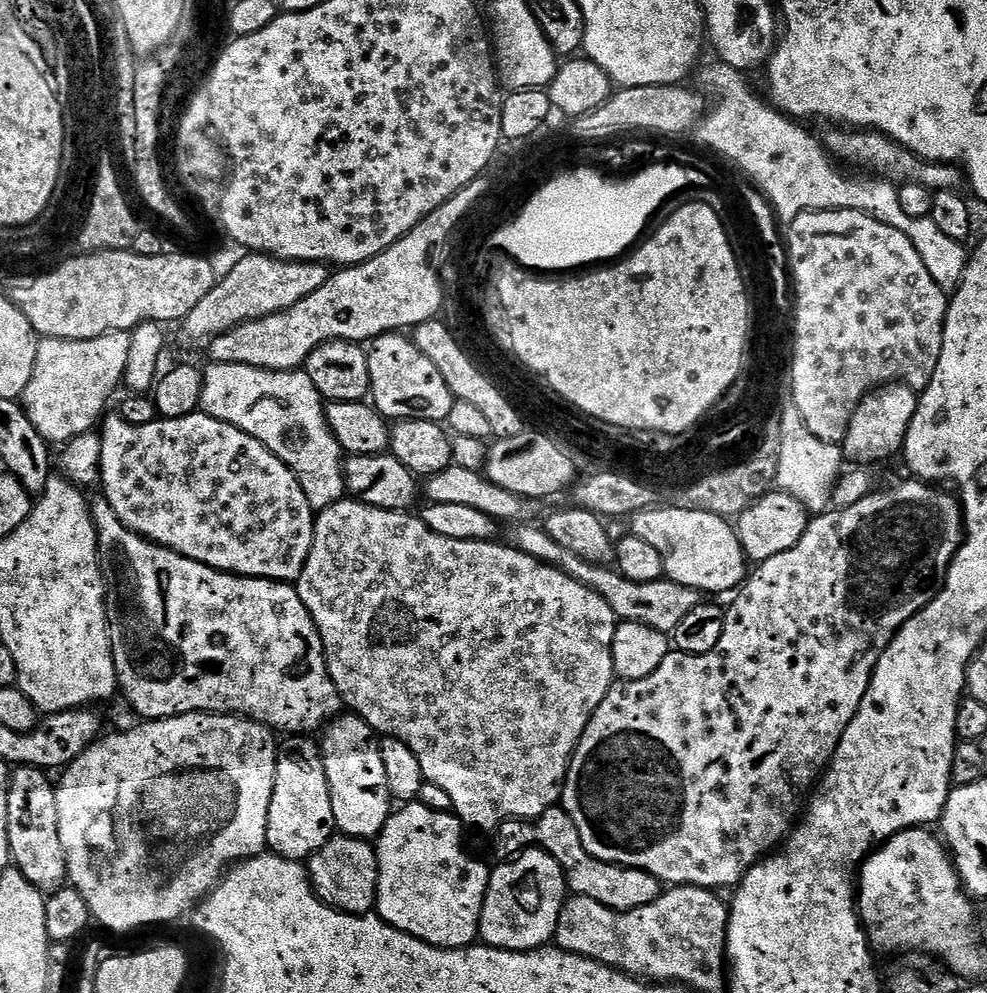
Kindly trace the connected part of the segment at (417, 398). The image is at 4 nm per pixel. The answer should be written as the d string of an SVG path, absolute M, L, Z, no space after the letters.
M385 334L371 341L367 349L370 366L371 403L381 416L392 422L402 420L447 421L454 403L446 378L438 374L438 366L418 350L416 343L404 334Z

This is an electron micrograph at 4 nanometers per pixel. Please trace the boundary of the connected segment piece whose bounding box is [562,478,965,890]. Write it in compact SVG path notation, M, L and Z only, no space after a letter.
M907 479L885 492L873 490L854 506L828 510L809 519L808 529L795 546L782 554L774 554L774 558L759 561L735 593L736 601L727 605L722 638L718 638L718 646L714 646L714 650L701 656L672 650L666 658L662 658L662 666L658 666L654 674L613 683L598 710L594 710L576 753L572 755L568 777L564 780L562 807L568 813L571 827L578 830L578 838L588 853L608 864L646 870L668 886L735 889L740 879L791 833L794 821L805 807L806 797L817 787L822 773L831 765L846 726L850 726L854 714L858 714L858 706L862 706L862 698L866 698L866 690L880 655L896 637L897 630L932 601L938 591L938 581L943 582L948 577L948 567L964 543L964 509L959 499L951 491L939 492L936 489L939 487L931 483Z

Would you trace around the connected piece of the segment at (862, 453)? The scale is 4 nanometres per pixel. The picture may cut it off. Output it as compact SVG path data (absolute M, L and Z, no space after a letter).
M886 384L865 395L850 418L843 442L844 455L849 461L857 460L857 465L872 466L879 460L888 460L899 453L904 446L904 439L910 430L910 422L916 413L918 396L906 384Z

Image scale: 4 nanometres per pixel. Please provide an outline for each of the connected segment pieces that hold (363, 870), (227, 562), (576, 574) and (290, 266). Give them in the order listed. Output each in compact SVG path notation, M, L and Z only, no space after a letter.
M333 835L326 846L310 857L306 867L312 890L322 903L339 912L349 912L351 916L366 916L375 909L378 862L376 849L369 841L358 840L355 836Z
M199 410L177 420L157 418L150 421L148 425L128 424L125 417L120 414L111 416L109 415L103 421L102 429L104 430L101 429L98 434L102 446L102 462L100 463L100 484L102 489L104 488L102 496L110 502L114 514L118 514L118 518L131 532L137 532L145 540L151 540L153 544L161 544L162 547L174 550L194 562L202 562L206 566L215 568L217 572L231 572L233 576L253 576L259 580L281 582L294 582L300 577L306 566L306 558L310 554L310 546L316 529L316 516L298 478L273 452L266 450L262 442L250 438L250 434L218 418L210 418Z
M520 522L513 528L516 529L512 532L511 543L515 547L528 554L530 558L536 558L543 564L552 564L555 568L562 569L570 578L582 582L582 586L606 598L606 606L614 610L617 621L638 622L642 626L650 626L654 630L670 634L678 626L678 622L682 622L682 618L686 618L686 614L690 614L690 610L694 610L702 602L701 593L673 580L661 578L654 582L634 582L615 567L586 562L584 558L578 558L570 550L566 550L566 546L558 546L558 542L554 542L554 538L550 538L550 534L546 534L543 527L535 523Z
M261 252L246 254L230 274L221 275L217 279L210 294L206 294L206 298L202 298L202 302L198 302L198 306L194 306L194 310L190 310L190 314L184 317L184 336L192 344L207 345L240 324L261 320L290 310L290 306L298 306L302 298L314 294L318 286L325 284L329 275L330 268L326 264L283 260Z

